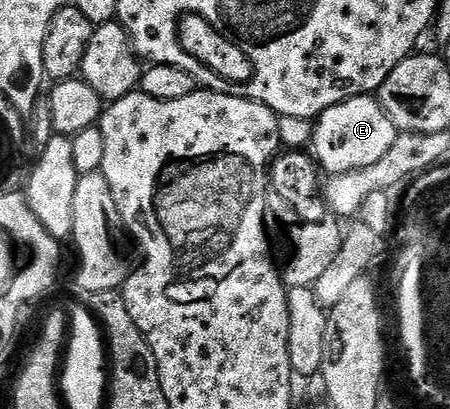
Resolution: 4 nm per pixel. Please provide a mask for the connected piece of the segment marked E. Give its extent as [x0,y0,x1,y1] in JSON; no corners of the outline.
[309,95,395,177]

